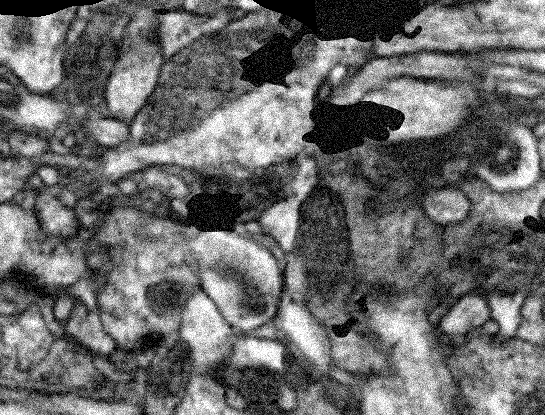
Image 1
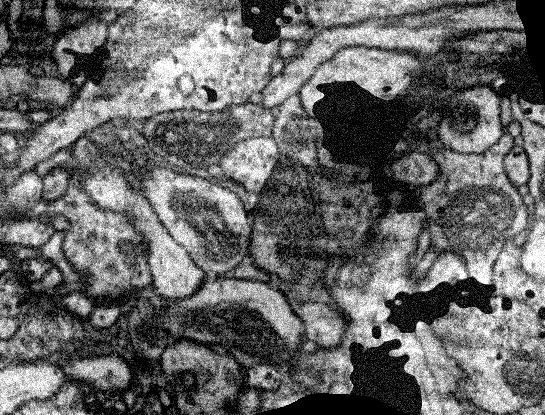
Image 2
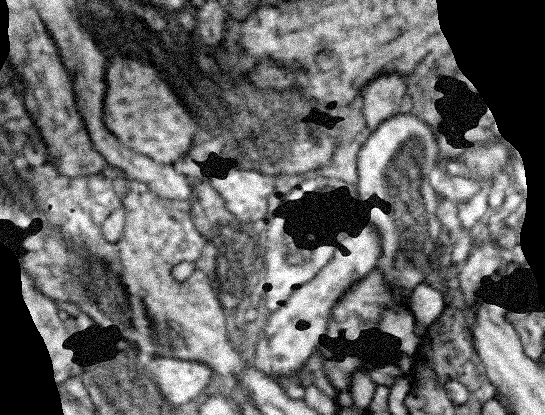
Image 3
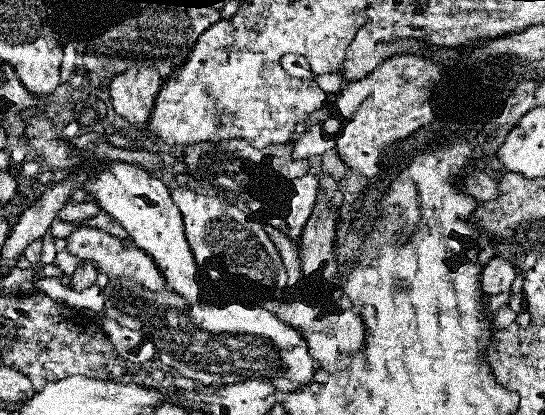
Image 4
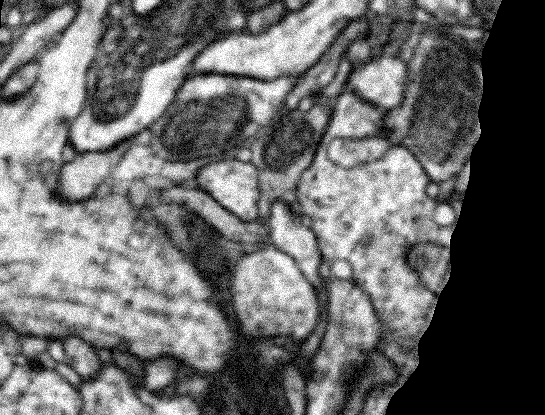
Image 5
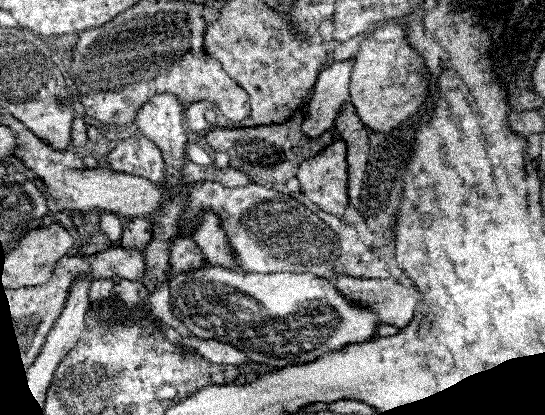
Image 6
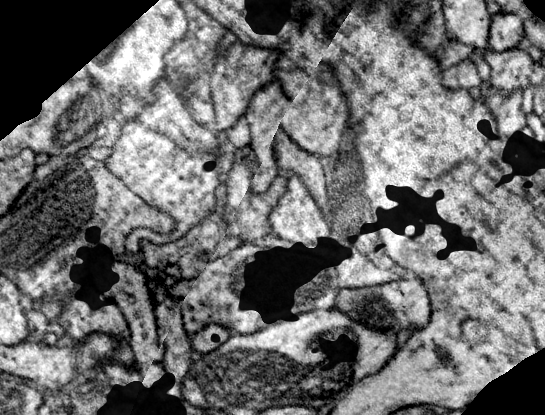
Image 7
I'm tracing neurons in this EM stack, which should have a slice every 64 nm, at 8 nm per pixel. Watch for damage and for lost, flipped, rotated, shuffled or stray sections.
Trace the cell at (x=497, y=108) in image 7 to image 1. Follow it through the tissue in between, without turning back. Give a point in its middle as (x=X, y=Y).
(x=468, y=315)

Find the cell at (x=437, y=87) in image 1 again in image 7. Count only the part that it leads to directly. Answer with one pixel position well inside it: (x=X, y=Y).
(x=310, y=106)

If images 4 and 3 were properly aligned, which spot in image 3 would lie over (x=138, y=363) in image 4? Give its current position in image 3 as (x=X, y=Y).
(x=445, y=296)

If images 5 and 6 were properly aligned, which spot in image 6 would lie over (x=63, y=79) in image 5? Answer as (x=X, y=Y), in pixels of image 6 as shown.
(x=338, y=374)

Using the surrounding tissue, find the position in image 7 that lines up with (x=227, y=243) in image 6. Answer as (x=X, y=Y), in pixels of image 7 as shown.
(x=233, y=312)

